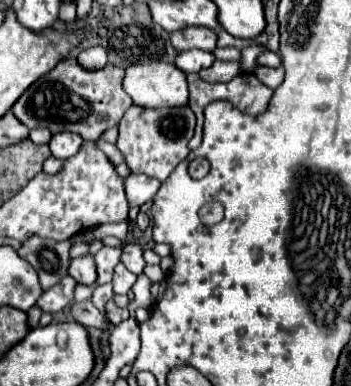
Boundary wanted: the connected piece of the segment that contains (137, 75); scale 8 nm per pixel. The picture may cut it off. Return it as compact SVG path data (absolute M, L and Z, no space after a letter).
M133 64L125 70L125 92L143 108L179 108L189 104L185 72L175 64Z

